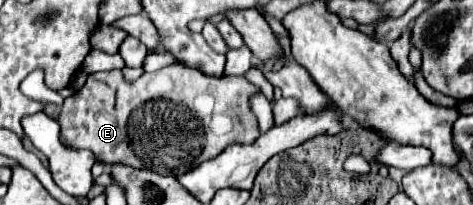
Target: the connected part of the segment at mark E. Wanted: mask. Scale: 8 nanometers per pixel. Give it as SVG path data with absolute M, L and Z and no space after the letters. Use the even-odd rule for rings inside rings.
M172 64L152 74L144 72L138 80L128 82L122 70L94 72L88 76L84 88L76 96L64 100L58 124L62 128L62 144L66 148L90 150L96 160L104 164L126 164L132 168L144 168L166 176L182 176L198 164L216 158L228 144L252 144L258 138L258 120L250 108L250 98L258 94L258 86L244 76L206 76L198 70ZM134 114L134 142L128 138L128 122Z

